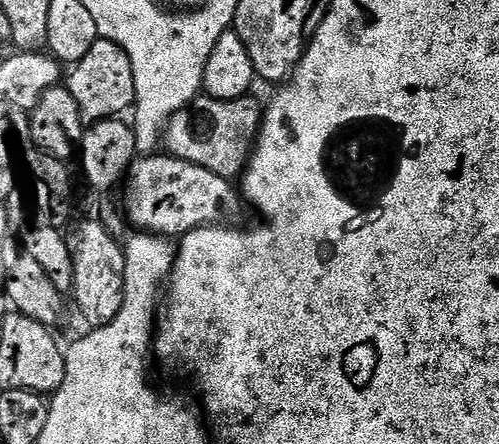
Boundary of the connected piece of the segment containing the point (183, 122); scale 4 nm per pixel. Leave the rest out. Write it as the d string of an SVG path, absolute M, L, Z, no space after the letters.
M252 94L242 99L198 97L184 111L175 112L163 127L163 147L170 155L211 169L219 177L233 181L249 166L263 122L263 103Z

